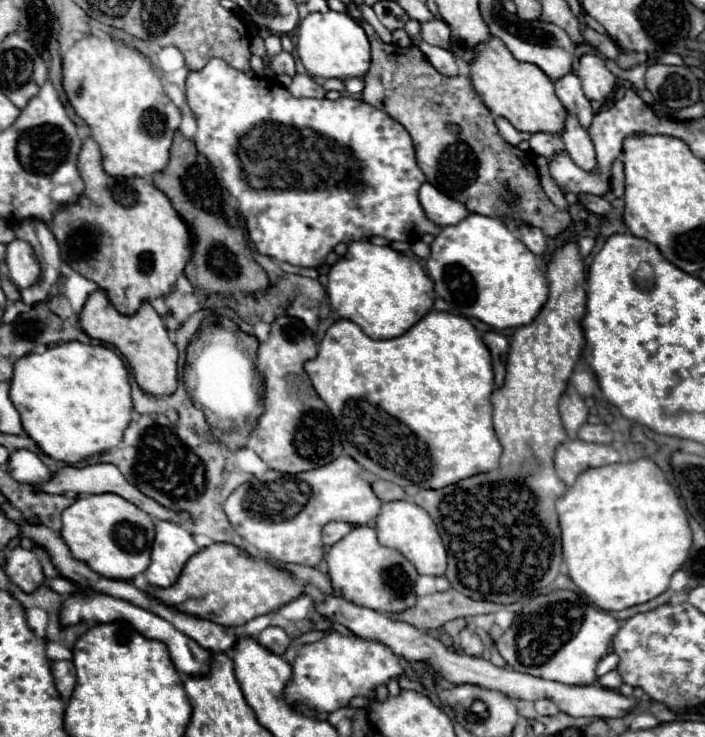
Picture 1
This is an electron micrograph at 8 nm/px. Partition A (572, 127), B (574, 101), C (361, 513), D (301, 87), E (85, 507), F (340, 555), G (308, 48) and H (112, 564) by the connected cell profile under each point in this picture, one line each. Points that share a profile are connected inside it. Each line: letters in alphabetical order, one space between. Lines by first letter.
A
B
C
D
E H
F
G

